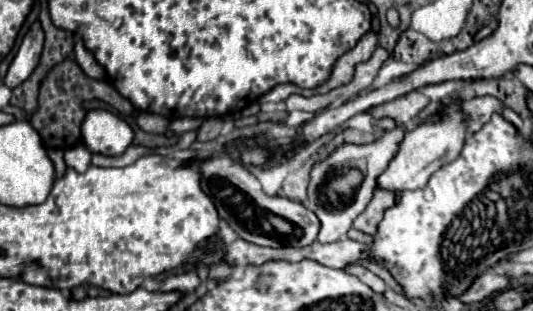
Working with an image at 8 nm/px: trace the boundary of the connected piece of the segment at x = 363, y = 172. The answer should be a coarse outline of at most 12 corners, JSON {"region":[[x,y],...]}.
{"region":[[411,125],[343,143],[311,169],[307,207],[339,217],[369,205]]}

